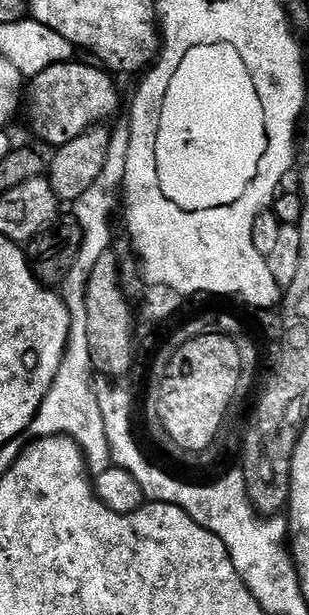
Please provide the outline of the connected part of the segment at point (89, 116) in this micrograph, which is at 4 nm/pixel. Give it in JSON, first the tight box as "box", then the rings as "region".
{"box":[23,61,119,147],"region":[[[79,61],[53,64],[28,80],[23,93],[24,112],[29,112],[32,131],[51,147],[66,145],[85,129],[104,124],[114,115],[119,105],[114,78],[106,70],[95,67]]]}

